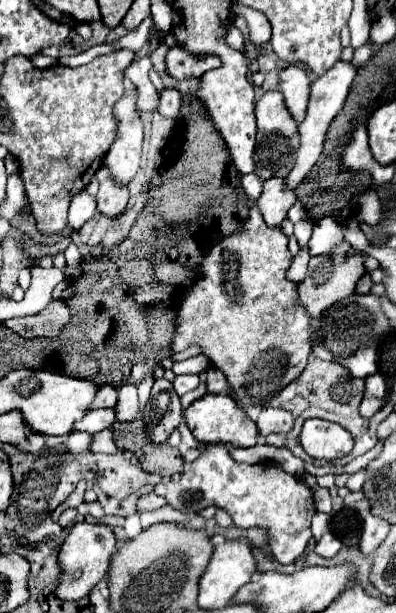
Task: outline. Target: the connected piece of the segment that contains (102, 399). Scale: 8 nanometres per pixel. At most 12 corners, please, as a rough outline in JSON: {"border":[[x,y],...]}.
{"border":[[102,385],[92,409],[116,407],[118,389]]}

